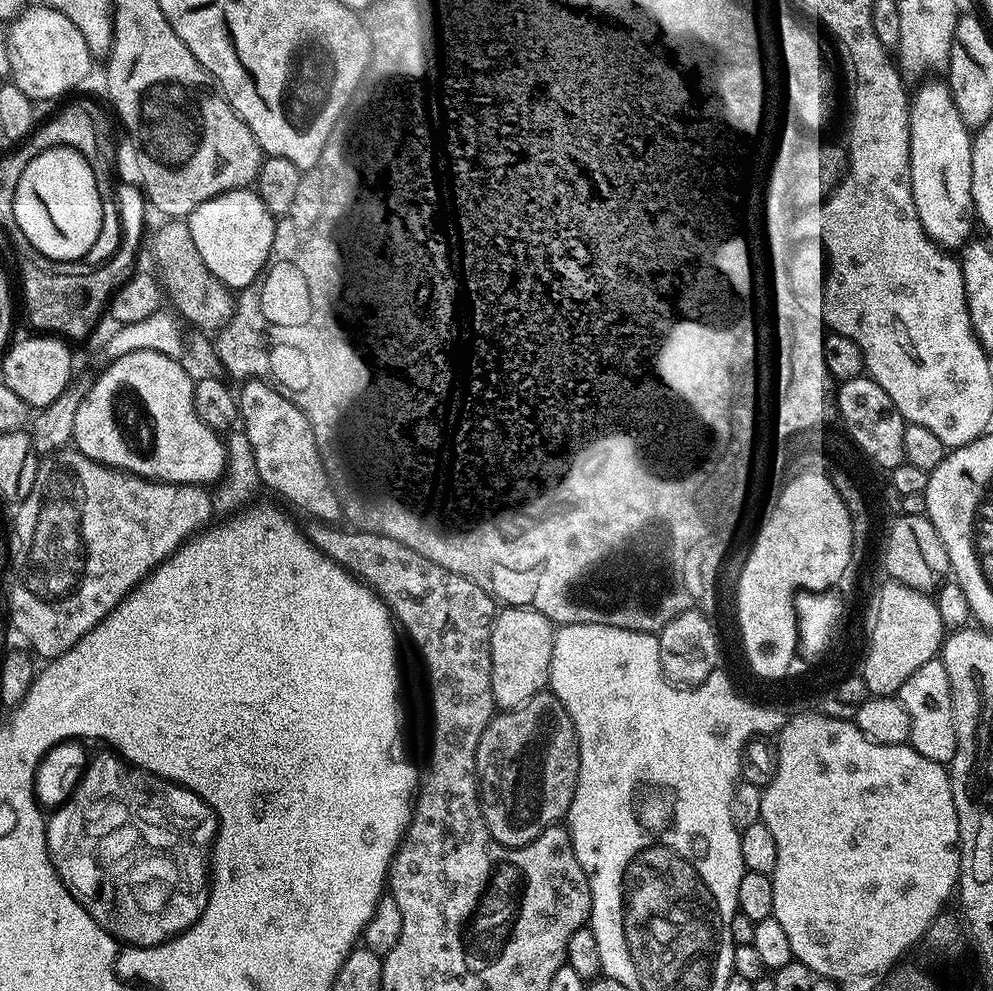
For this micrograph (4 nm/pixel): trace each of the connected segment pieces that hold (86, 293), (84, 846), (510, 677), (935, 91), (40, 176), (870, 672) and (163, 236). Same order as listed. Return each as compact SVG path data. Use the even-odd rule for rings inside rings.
M121 183L120 186L124 190L124 204L116 205L118 210L124 208L124 216L120 219L120 243L125 248L119 245L109 260L82 270L82 290L80 290L80 270L43 272L40 268L28 268L21 274L20 280L24 283L24 312L28 315L29 322L36 327L33 329L37 333L51 334L53 330L64 330L65 336L67 332L70 334L84 332L90 324L96 323L82 320L94 321L94 318L102 318L98 314L98 310L106 310L102 307L102 302L110 302L117 288L133 275L134 267L132 268L128 258L140 252L140 243L144 236L146 201L143 191L135 188L133 184ZM125 232L132 232L132 236L123 238Z
M104 751L108 752L100 752L96 757L93 755L87 761L80 781L72 789L72 795L47 817L48 850L52 857L52 865L55 866L56 873L60 875L60 881L67 886L72 897L99 922L100 927L125 945L153 948L154 945L165 943L173 936L179 936L180 933L191 928L192 923L200 917L202 910L208 905L210 857L212 845L216 843L218 817L202 797L191 792L183 784L173 784L172 781L164 780L162 777L154 775L153 772L137 768L136 765L129 764L123 756L115 751Z
M504 606L492 621L490 658L492 693L497 709L521 708L530 698L549 687L552 675L552 637L554 625L541 612L527 606Z
M932 80L910 100L910 182L918 218L939 245L959 250L973 239L976 207L972 201L972 138L947 83Z
M47 148L22 170L14 194L14 218L23 239L52 260L83 261L102 230L102 202L88 160L73 148Z
M895 580L893 586L884 591L883 611L880 612L872 653L862 656L862 675L869 693L873 697L895 697L902 682L906 682L918 666L937 659L945 639L946 629L935 599L927 592Z
M172 218L162 223L164 224L152 236L152 258L156 266L154 272L157 277L157 283L163 290L167 301L169 298L173 305L170 306L183 321L187 322L188 320L200 327L200 330L206 332L217 331L224 327L229 317L232 316L234 298L231 291L224 287L224 284L221 283L220 280L214 278L214 276L210 274L209 268L202 262L202 258L197 252L197 247L194 246L193 238L190 236L187 221Z

